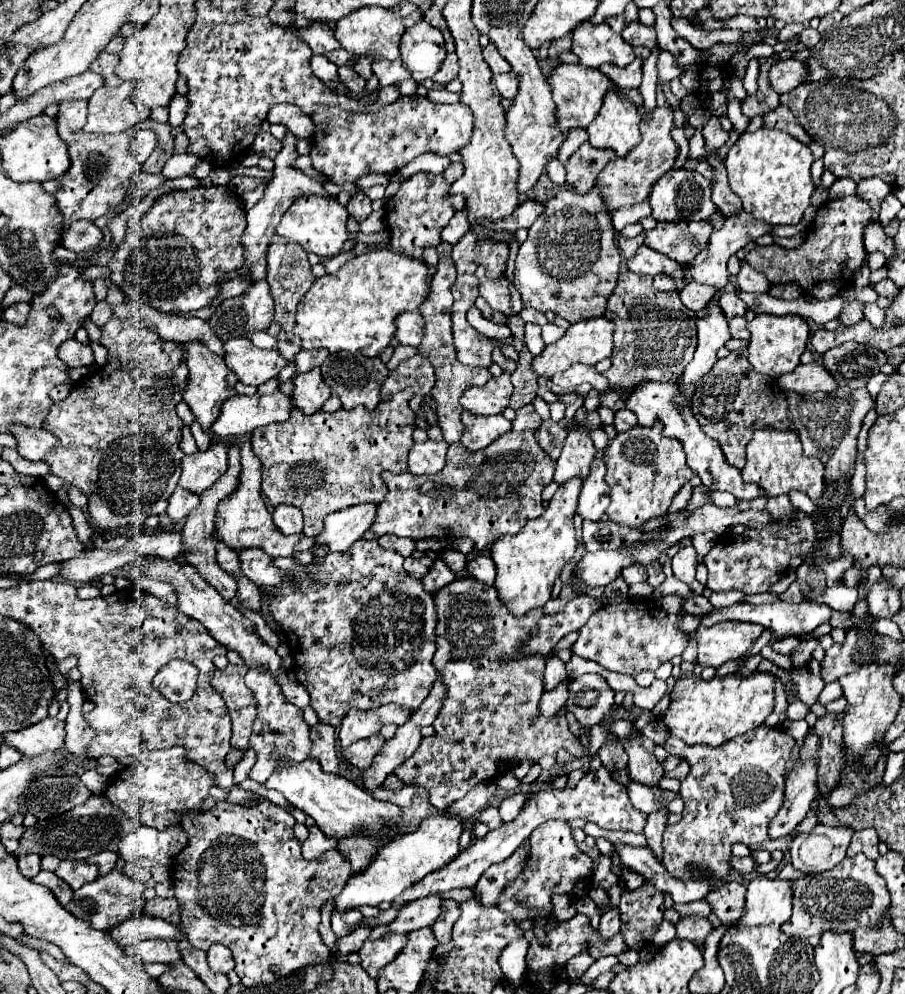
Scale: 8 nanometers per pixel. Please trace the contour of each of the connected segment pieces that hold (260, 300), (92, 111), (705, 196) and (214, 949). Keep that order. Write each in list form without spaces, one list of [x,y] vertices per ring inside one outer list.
[[[253,281],[239,297],[225,299],[213,317],[211,329],[221,341],[243,337],[247,333],[265,331],[273,321],[273,297],[267,281]]]
[[[121,83],[119,87],[99,87],[89,97],[89,117],[85,131],[93,133],[121,133],[151,115],[149,107],[137,105],[131,99],[133,83]]]
[[[675,169],[667,175],[663,175],[663,179],[659,179],[659,183],[655,183],[651,197],[649,197],[651,209],[653,209],[653,219],[657,221],[703,221],[707,219],[707,215],[715,213],[715,203],[711,201],[711,183],[697,171],[689,171],[689,169]]]
[[[219,943],[211,945],[211,949],[207,951],[207,963],[215,973],[229,973],[231,969],[235,969],[231,951]]]

